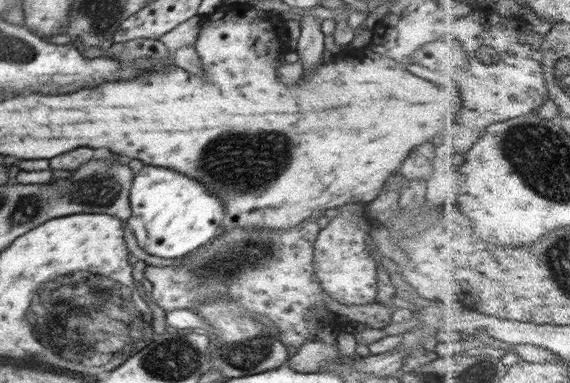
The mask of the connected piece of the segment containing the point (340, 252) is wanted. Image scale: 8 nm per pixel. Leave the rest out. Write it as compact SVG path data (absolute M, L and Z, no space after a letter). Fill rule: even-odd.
M365 203L346 204L338 208L340 214L319 231L313 259L319 282L332 299L344 305L359 305L365 309L378 293L376 260L370 255L366 245L366 208Z

